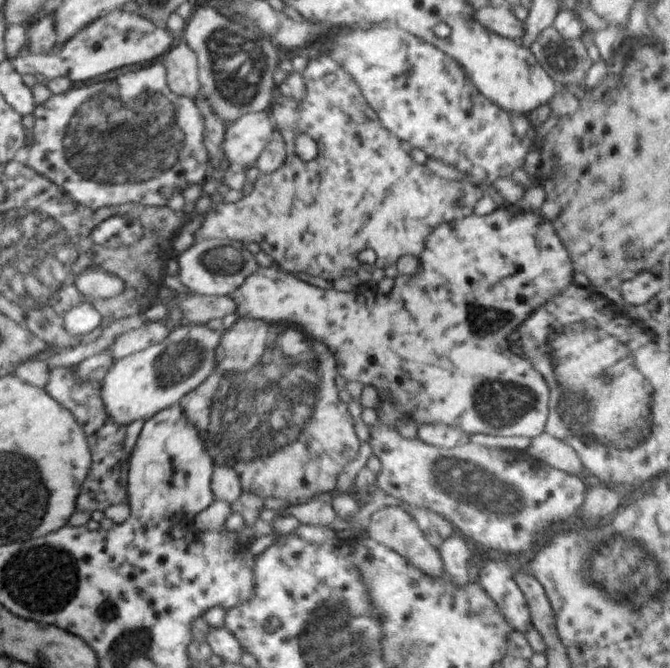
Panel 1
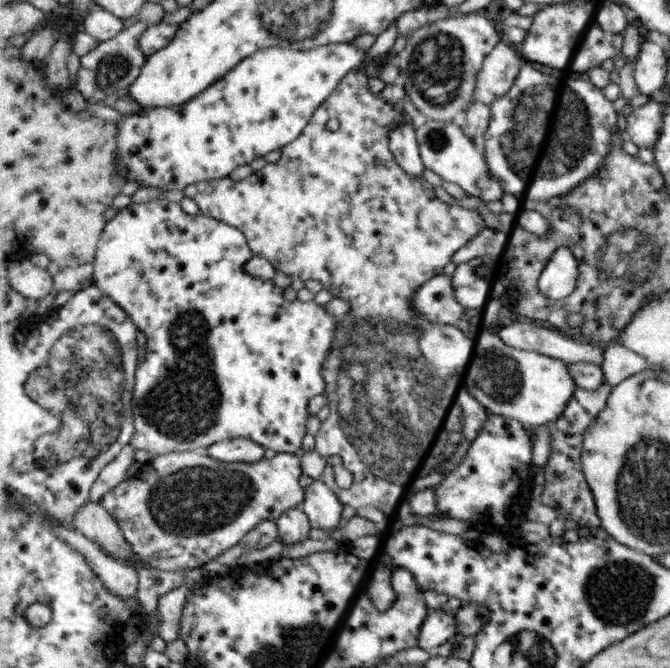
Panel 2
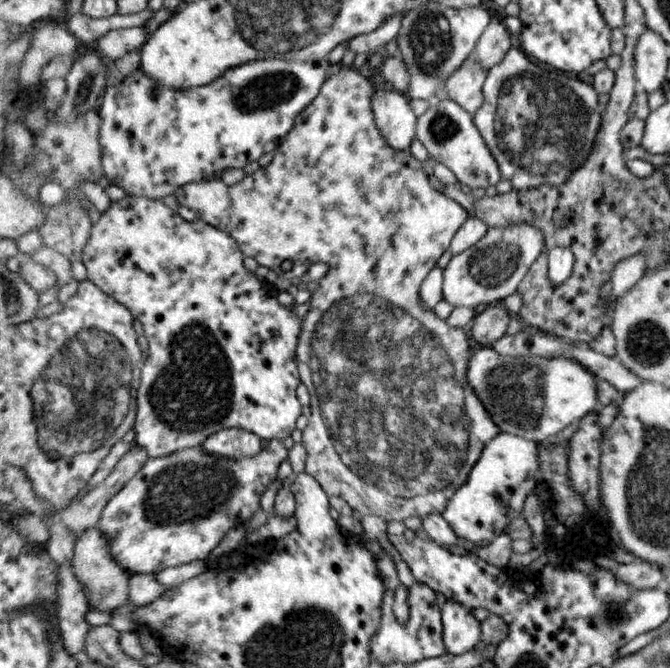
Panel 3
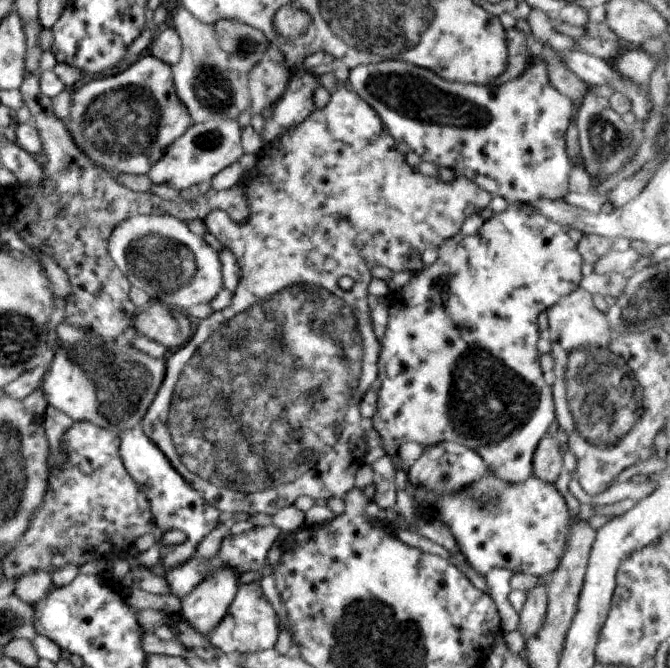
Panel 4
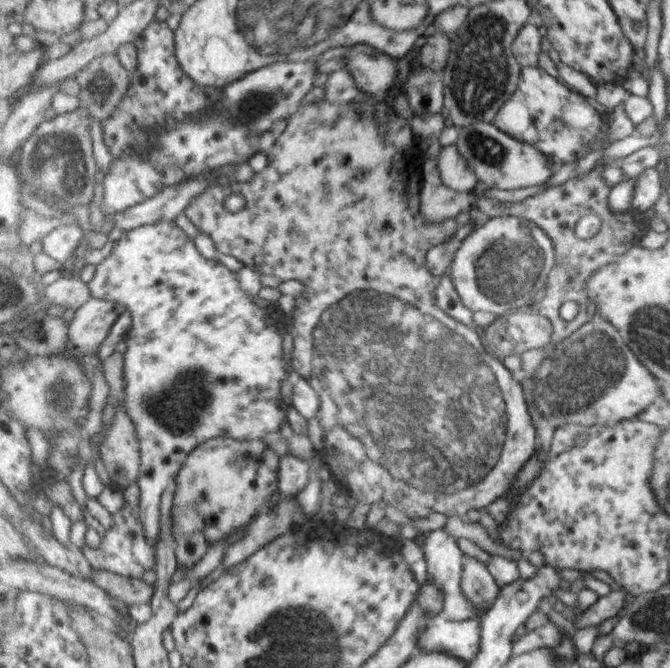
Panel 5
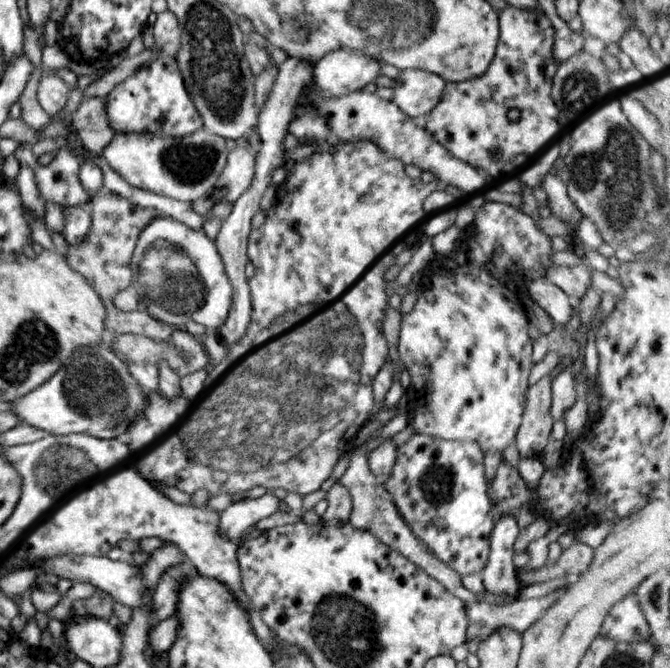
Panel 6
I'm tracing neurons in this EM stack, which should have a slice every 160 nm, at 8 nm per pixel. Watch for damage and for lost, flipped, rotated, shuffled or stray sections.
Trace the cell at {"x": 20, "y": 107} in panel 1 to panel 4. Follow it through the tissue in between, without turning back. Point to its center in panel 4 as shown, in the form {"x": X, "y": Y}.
{"x": 7, "y": 51}

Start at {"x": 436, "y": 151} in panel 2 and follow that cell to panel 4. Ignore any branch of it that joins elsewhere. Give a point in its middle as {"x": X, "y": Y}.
{"x": 203, "y": 150}

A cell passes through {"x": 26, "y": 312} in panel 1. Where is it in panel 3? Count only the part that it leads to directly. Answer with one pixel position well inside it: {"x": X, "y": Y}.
{"x": 602, "y": 214}

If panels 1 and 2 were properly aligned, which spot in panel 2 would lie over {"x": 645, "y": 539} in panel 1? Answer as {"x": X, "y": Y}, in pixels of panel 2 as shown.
{"x": 42, "y": 541}

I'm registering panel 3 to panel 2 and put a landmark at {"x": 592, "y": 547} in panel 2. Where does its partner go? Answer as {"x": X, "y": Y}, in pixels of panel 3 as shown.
{"x": 592, "y": 558}

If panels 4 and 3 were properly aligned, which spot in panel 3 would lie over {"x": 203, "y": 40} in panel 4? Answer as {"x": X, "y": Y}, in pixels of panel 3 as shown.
{"x": 465, "y": 28}

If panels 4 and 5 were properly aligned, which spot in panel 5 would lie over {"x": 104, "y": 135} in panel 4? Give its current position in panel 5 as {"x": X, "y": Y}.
{"x": 574, "y": 150}

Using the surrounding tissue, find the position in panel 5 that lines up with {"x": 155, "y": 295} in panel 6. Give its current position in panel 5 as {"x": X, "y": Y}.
{"x": 529, "y": 281}

